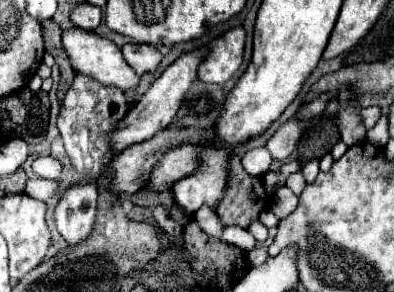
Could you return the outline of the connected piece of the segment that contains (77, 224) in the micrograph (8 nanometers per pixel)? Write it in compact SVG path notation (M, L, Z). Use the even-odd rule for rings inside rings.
M81 178L65 190L55 208L55 222L59 234L69 246L77 246L91 234L97 214L97 186L91 180Z

